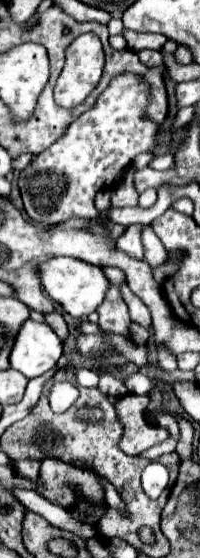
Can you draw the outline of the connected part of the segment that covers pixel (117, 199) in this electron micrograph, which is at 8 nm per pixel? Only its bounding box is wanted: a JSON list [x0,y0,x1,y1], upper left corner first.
[111,165,139,207]

